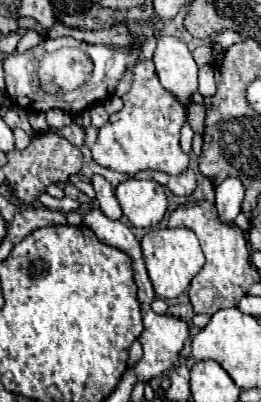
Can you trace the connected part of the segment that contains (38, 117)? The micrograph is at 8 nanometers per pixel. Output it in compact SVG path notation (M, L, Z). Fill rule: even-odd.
M29 112L29 122L31 122L31 126L33 126L37 132L47 132L47 130L51 130L51 128L47 126L47 122L45 122L45 114L43 114L43 112Z

